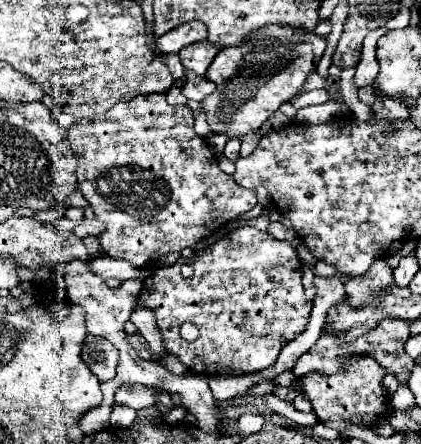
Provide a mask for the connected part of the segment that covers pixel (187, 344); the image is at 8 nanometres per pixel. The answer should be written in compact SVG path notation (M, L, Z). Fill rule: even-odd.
M243 227L197 251L191 259L185 259L185 263L195 269L193 277L187 279L181 275L183 261L177 261L171 267L159 267L151 277L143 281L139 301L153 309L153 313L157 315L157 325L163 333L165 349L175 353L191 371L205 377L237 377L243 373L263 371L277 361L281 349L289 341L305 331L313 301L309 301L303 293L303 265L291 243L277 241L265 231ZM183 323L197 325L199 337L195 341L181 339L179 327Z

